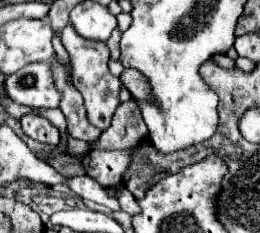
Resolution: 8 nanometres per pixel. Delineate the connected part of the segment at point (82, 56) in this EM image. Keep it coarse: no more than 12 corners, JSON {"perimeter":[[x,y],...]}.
{"perimeter":[[62,29],[90,125],[104,131],[120,105],[108,47]]}

